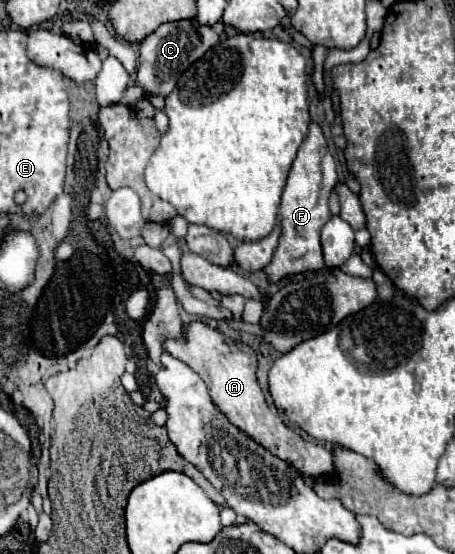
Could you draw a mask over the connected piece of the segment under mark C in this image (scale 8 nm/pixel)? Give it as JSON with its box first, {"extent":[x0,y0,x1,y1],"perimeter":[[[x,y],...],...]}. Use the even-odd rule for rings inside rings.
{"extent":[136,19,218,95],"perimeter":[[[196,19],[174,21],[160,25],[140,43],[140,63],[136,71],[136,83],[144,87],[146,93],[164,95],[174,89],[180,73],[186,71],[194,61],[198,61],[208,49],[218,43],[218,33],[210,25],[202,25]]]}

